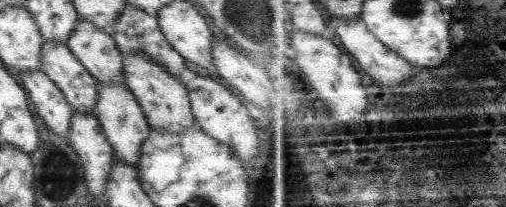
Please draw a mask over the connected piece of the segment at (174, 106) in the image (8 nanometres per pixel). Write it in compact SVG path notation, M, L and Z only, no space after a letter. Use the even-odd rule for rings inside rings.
M135 52L129 54L125 58L124 81L135 95L152 129L181 133L186 127L195 124L185 84L173 77L160 63L153 63L149 56Z

